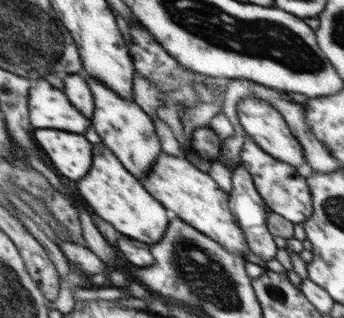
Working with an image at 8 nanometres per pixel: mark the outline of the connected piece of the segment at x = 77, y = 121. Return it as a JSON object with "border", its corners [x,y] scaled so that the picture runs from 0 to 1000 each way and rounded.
{"border":[[[134,252],[105,258],[105,270],[87,277],[81,302],[81,352],[87,352],[87,390],[99,403],[163,403],[192,415],[244,421],[262,396],[262,377],[250,377],[192,308],[192,296],[157,270],[145,270]]]}

